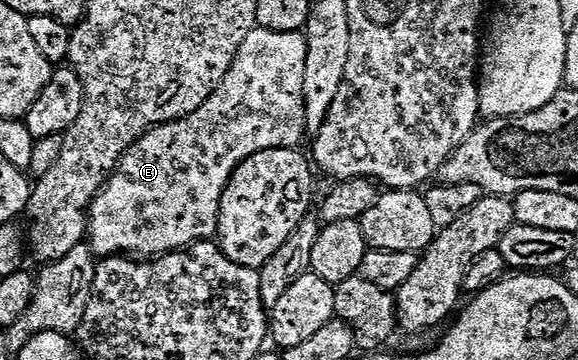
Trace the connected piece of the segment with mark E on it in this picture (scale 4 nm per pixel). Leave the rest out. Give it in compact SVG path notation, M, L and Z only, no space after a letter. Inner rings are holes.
M258 27L245 32L226 76L196 113L151 127L122 154L117 169L94 198L88 212L88 242L95 256L129 253L134 257L157 257L192 243L213 240L218 234L220 200L237 167L261 151L299 146L303 132L294 131L294 126L300 123L307 61L308 45L302 31L280 33Z

